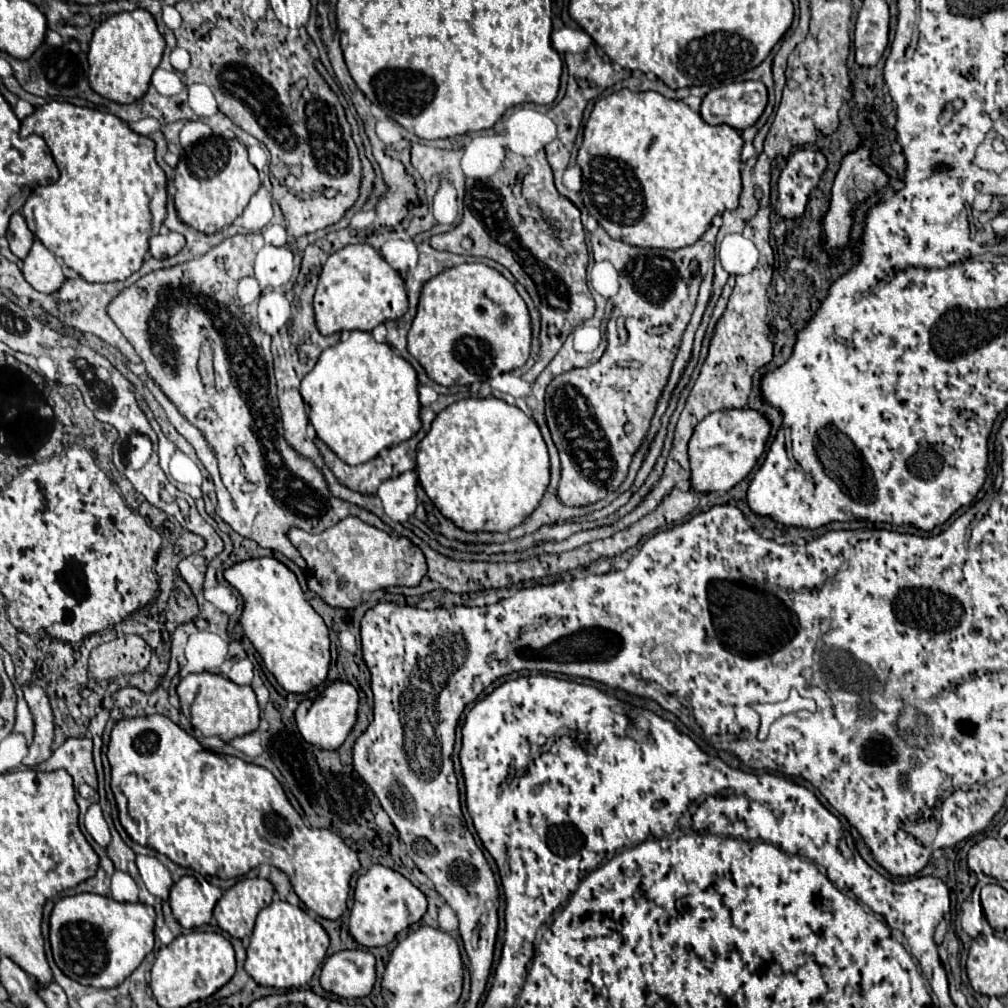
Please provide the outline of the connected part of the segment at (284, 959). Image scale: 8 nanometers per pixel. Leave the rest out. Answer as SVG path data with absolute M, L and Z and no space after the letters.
M275 898L265 910L259 912L251 944L247 948L245 970L261 986L271 988L299 988L305 986L315 970L323 964L329 948L329 936L323 926L313 920L299 906L291 906Z

